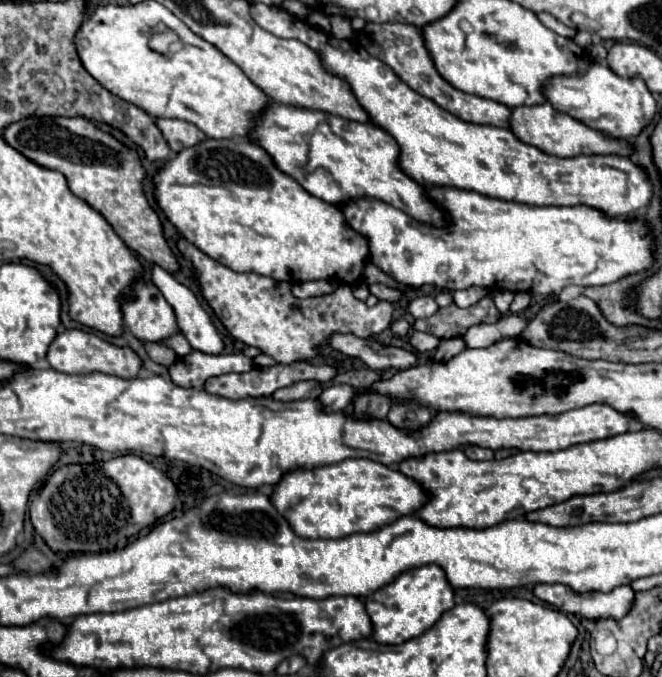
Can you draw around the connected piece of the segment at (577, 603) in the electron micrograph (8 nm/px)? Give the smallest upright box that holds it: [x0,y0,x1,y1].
[534,585,634,619]

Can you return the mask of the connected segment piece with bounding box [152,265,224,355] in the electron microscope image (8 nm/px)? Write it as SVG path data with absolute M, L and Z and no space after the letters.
M154 265L152 269L152 279L166 297L166 301L172 305L178 327L182 329L182 335L188 339L192 349L206 355L222 355L224 343L194 293L188 287L180 285L168 271L158 265Z

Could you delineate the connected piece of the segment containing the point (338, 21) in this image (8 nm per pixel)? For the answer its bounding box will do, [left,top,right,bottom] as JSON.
[330,17,352,39]

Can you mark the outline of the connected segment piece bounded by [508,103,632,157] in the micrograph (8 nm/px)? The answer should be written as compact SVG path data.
M550 103L542 105L522 105L522 107L512 107L510 109L510 131L526 145L534 145L542 149L544 153L550 153L554 157L576 157L576 155L594 155L594 153L614 153L614 155L630 155L630 145L622 139L612 139L600 131L588 129L580 121L558 113L552 109Z

